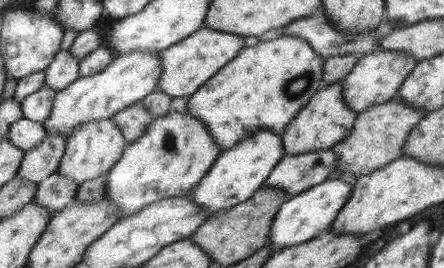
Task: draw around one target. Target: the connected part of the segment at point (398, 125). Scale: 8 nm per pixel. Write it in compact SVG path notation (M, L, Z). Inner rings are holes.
M392 98L383 104L374 105L362 113L357 113L349 135L331 149L337 154L337 169L352 176L366 176L403 154L403 146L410 131L426 111L414 109L400 98Z

